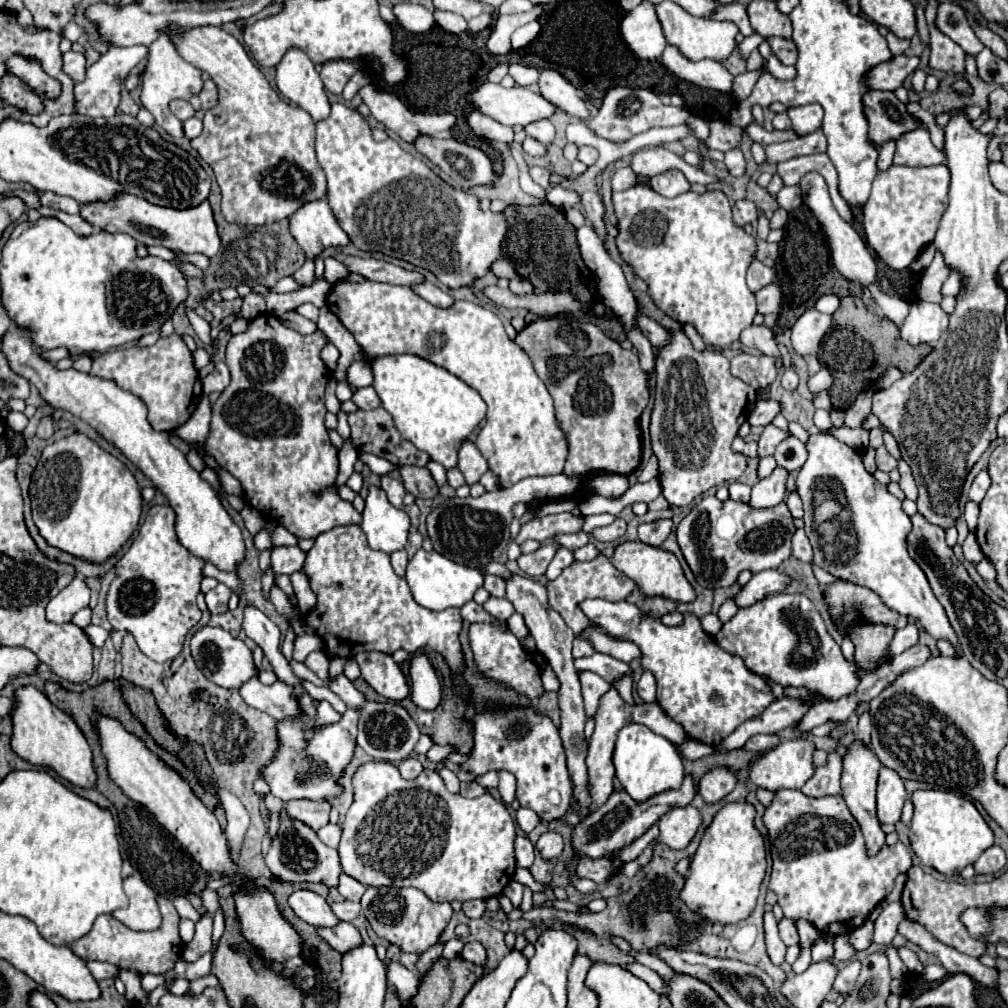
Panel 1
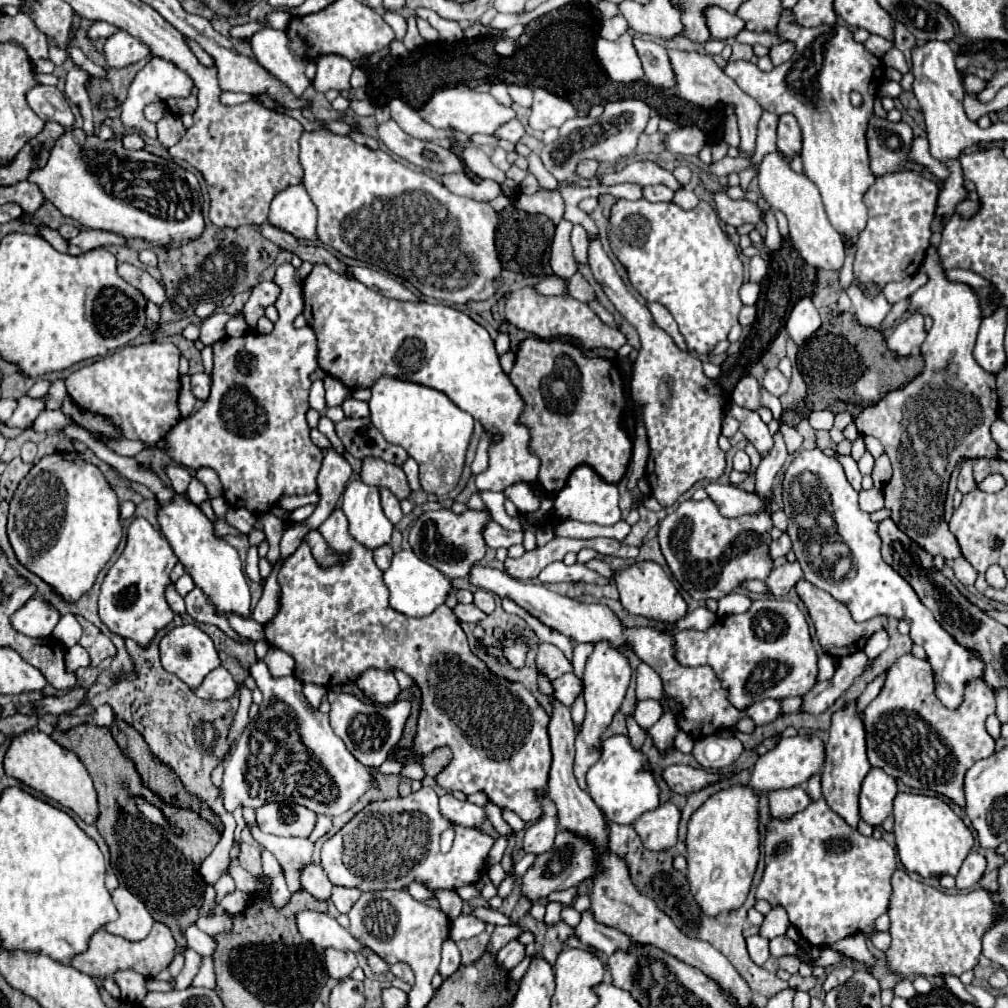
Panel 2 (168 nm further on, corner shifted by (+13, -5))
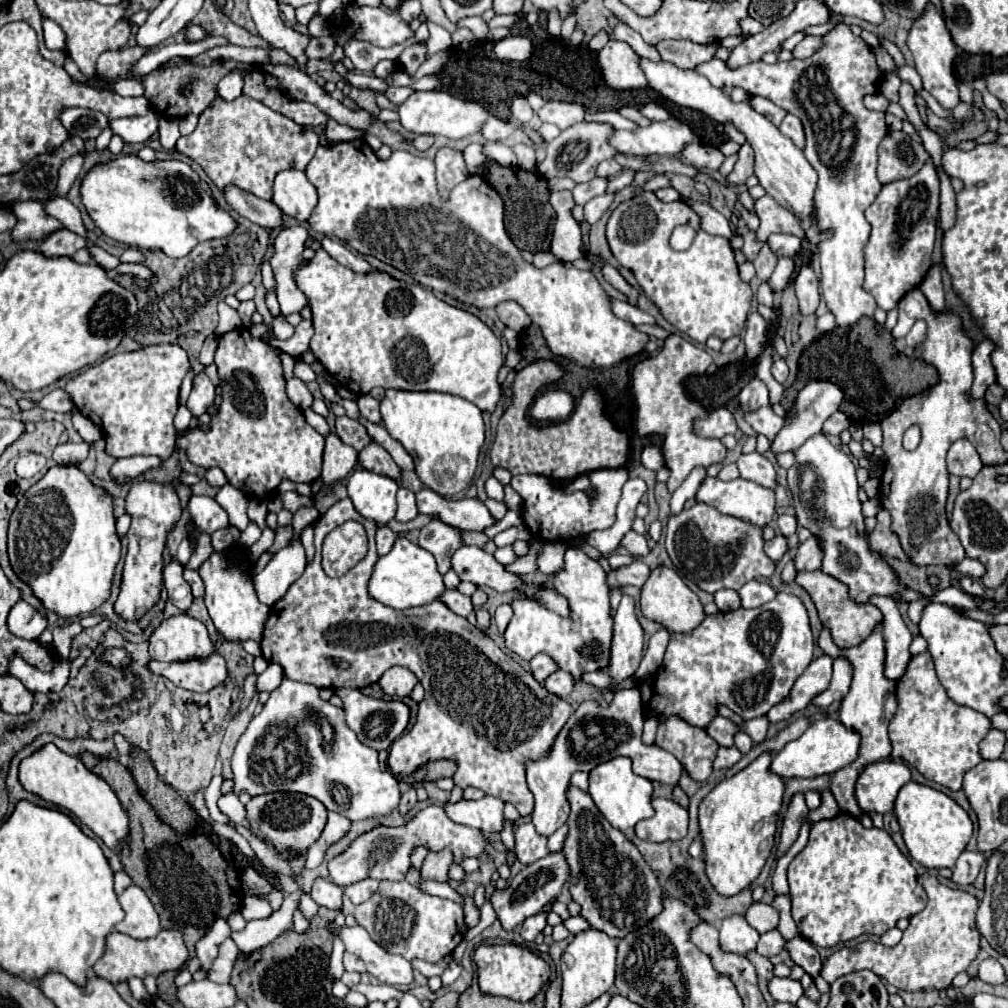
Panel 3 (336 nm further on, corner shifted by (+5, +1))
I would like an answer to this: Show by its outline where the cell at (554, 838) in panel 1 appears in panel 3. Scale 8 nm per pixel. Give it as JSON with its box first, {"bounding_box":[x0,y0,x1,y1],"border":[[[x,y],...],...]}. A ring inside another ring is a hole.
{"bounding_box":[525,687,683,837],"border":[[[635,687],[615,693],[611,705],[607,707],[601,707],[597,701],[583,701],[579,709],[563,725],[547,755],[537,761],[531,759],[525,761],[527,785],[535,797],[535,809],[531,817],[539,835],[549,837],[567,821],[569,801],[565,793],[567,793],[567,783],[575,771],[591,771],[599,763],[623,755],[633,761],[633,773],[645,779],[667,783],[667,785],[675,785],[679,781],[683,773],[681,763],[661,747],[645,745],[641,741],[643,721],[645,721],[643,703],[639,703],[639,691],[635,691]]]}

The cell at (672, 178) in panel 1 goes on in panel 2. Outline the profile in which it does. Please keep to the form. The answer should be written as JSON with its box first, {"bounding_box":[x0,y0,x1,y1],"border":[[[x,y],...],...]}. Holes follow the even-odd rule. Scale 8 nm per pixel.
{"bounding_box":[643,185,673,201],"border":[[[667,185],[643,187],[643,197],[647,201],[673,201],[673,191]]]}

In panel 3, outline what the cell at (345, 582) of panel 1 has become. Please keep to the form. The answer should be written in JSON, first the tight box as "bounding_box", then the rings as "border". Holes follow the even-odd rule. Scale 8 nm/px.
{"bounding_box":[261,499,573,817],"border":[[[349,499],[337,501],[325,515],[321,515],[321,519],[315,525],[315,551],[317,551],[315,561],[305,567],[305,573],[289,587],[287,595],[279,599],[279,603],[275,603],[275,613],[271,607],[271,615],[265,623],[261,639],[263,657],[269,663],[279,663],[283,669],[283,677],[301,683],[313,683],[319,689],[321,687],[363,689],[367,685],[377,683],[385,669],[393,665],[411,669],[425,687],[425,699],[419,703],[419,713],[413,729],[397,737],[389,749],[387,763],[391,773],[409,777],[413,775],[413,771],[417,771],[417,767],[429,761],[453,759],[457,763],[457,771],[453,775],[455,785],[459,785],[461,789],[477,787],[487,795],[493,795],[501,801],[509,801],[517,807],[517,811],[523,817],[527,817],[533,807],[533,795],[525,783],[523,759],[539,759],[539,755],[547,753],[547,747],[551,747],[555,735],[563,729],[565,721],[573,713],[573,707],[567,701],[559,699],[557,695],[545,691],[545,687],[537,683],[529,671],[525,671],[511,657],[507,657],[481,629],[471,625],[465,617],[459,617],[453,611],[449,611],[443,603],[433,601],[421,607],[401,611],[375,603],[375,599],[367,595],[367,579],[371,577],[371,567],[375,565],[377,559],[375,529],[377,525],[359,515],[359,511],[355,511]],[[349,519],[365,525],[369,551],[343,577],[331,579],[329,575],[325,575],[321,567],[321,545],[330,531]],[[385,627],[389,627],[395,633],[395,637],[389,641],[385,641]],[[333,659],[349,661],[351,669],[335,667]]]}

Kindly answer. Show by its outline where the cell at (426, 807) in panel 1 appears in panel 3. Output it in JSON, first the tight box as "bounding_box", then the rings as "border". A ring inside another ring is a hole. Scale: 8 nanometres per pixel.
{"bounding_box":[329,805,485,887],"border":[[[429,805],[423,811],[419,811],[413,821],[409,821],[405,827],[377,827],[361,837],[357,837],[345,853],[329,861],[329,879],[339,887],[349,887],[357,881],[363,881],[367,877],[373,879],[389,879],[389,881],[403,881],[409,867],[411,867],[411,847],[417,847],[423,843],[431,851],[449,849],[455,855],[455,863],[461,863],[463,857],[477,857],[483,853],[485,837],[481,831],[475,831],[473,827],[463,827],[459,823],[453,823],[443,807]]]}

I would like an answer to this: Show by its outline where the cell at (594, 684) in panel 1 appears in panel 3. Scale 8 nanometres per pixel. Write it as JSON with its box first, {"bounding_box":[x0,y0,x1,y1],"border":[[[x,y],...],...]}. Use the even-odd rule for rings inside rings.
{"bounding_box":[543,671,575,697],"border":[[[555,671],[555,673],[551,673],[551,675],[545,679],[545,683],[543,683],[543,687],[545,687],[549,693],[557,695],[557,697],[567,697],[567,695],[573,691],[573,685],[575,685],[575,681],[573,681],[571,675],[567,675],[565,671]]]}

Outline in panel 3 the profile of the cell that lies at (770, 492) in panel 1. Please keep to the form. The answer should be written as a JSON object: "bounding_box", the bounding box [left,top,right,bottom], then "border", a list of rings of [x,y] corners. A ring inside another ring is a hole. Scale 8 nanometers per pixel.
{"bounding_box":[771,381,843,453],"border":[[[811,381],[797,397],[797,411],[777,433],[771,451],[785,453],[801,447],[811,435],[819,433],[829,415],[839,409],[843,393],[831,381]]]}

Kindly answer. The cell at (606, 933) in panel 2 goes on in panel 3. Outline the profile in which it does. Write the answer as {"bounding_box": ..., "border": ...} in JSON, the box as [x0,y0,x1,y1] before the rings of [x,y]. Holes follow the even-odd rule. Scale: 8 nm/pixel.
{"bounding_box":[563,917,589,933],"border":[[[569,917],[563,925],[569,929],[569,933],[579,933],[579,931],[589,929],[589,923],[583,917]]]}

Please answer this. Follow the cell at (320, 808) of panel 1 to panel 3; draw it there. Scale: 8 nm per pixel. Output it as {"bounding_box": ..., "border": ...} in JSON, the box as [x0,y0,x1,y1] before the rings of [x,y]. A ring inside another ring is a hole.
{"bounding_box":[245,793,327,859],"border":[[[265,793],[251,797],[245,805],[247,821],[253,835],[271,843],[279,853],[287,853],[291,859],[299,857],[309,851],[309,847],[319,839],[325,823],[327,823],[327,809],[325,805],[309,795],[301,793]]]}

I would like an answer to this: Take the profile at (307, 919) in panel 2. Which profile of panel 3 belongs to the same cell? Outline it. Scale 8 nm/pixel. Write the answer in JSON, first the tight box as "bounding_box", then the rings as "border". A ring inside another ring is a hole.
{"bounding_box":[339,927,413,985],"border":[[[341,927],[339,935],[347,947],[349,953],[357,955],[365,967],[367,973],[373,975],[379,983],[385,985],[411,985],[413,983],[413,967],[407,959],[401,955],[391,955],[383,951],[369,935],[363,931],[363,927]]]}

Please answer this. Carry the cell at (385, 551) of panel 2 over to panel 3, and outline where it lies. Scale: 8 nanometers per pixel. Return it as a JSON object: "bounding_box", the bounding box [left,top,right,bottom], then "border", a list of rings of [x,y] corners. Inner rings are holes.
{"bounding_box":[375,525,397,555],"border":[[[387,525],[379,527],[379,529],[377,529],[377,535],[375,535],[375,541],[377,541],[377,555],[387,555],[387,551],[391,551],[395,539],[397,539],[397,535],[395,535]]]}

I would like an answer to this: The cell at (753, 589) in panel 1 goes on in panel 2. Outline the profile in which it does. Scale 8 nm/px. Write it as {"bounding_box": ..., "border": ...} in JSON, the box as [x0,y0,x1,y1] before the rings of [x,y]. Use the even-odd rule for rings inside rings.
{"bounding_box":[765,563,803,597],"border":[[[785,563],[781,567],[775,567],[769,577],[765,579],[767,583],[767,593],[773,597],[783,597],[789,593],[789,589],[803,577],[803,571],[799,563]]]}

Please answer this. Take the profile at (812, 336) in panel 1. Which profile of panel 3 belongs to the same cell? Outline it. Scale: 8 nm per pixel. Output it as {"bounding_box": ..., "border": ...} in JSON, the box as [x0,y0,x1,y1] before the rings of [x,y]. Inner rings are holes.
{"bounding_box":[795,263,819,315],"border":[[[811,263],[803,265],[795,277],[795,293],[799,299],[799,309],[803,315],[815,313],[819,305],[819,279],[811,267]]]}

